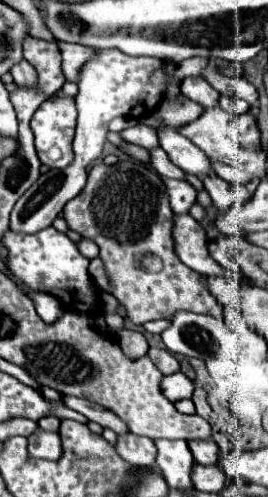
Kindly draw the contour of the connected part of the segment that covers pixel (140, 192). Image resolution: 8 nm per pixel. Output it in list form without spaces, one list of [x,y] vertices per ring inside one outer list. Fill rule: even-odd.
[[[121,161],[117,165],[95,165],[89,171],[89,179],[85,189],[71,199],[63,209],[63,219],[67,221],[69,229],[77,231],[81,237],[93,239],[101,253],[99,257],[105,263],[105,269],[109,273],[109,279],[113,283],[113,297],[125,307],[127,321],[135,325],[143,325],[147,321],[155,319],[169,319],[173,311],[193,311],[193,313],[205,313],[221,319],[221,307],[217,307],[217,299],[201,287],[201,275],[193,269],[185,267],[175,251],[173,251],[173,211],[167,201],[167,189],[157,173],[149,171],[143,163],[137,161]]]

